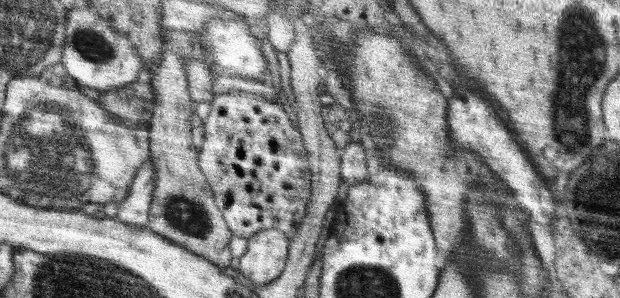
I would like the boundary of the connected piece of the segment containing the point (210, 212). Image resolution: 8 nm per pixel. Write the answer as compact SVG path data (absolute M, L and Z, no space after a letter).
M169 29L163 34L163 48L159 67L151 70L150 85L155 92L153 98L152 118L148 122L150 130L150 153L151 160L154 163L154 171L156 171L156 188L152 194L152 206L149 209L149 219L144 228L154 231L155 234L162 235L168 241L175 243L177 246L187 247L188 250L195 252L197 255L203 255L204 258L211 260L218 265L220 269L228 271L230 264L230 230L228 230L227 221L221 210L212 198L212 190L208 186L207 178L200 172L198 168L198 152L192 146L192 134L190 134L190 116L196 110L197 102L192 102L191 94L188 94L188 74L185 66L189 60L194 59L194 44L198 42L194 32L183 30Z

